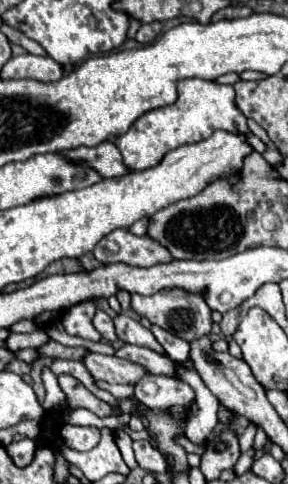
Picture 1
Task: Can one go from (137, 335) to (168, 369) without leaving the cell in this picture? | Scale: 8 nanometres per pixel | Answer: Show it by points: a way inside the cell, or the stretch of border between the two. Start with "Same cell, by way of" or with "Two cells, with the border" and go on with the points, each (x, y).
Two cells, with the border (125, 342), (131, 343), (132, 345), (148, 347), (148, 349), (152, 349), (152, 351), (156, 351), (156, 353), (159, 353), (160, 355), (167, 356)

